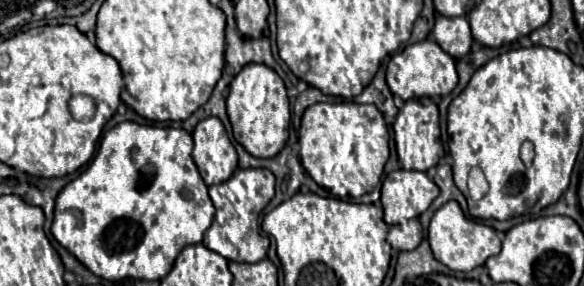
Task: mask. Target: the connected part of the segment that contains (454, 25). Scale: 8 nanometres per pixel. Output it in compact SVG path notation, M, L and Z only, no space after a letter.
M436 17L436 25L432 29L436 43L454 59L466 55L472 45L472 33L466 17Z

